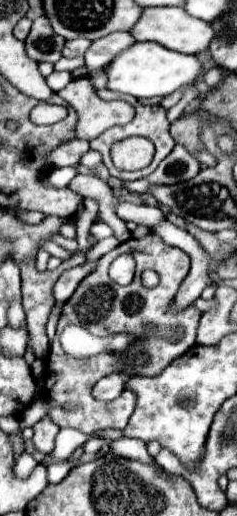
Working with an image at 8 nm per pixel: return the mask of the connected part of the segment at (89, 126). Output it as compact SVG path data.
M88 78L72 80L66 88L58 92L58 96L64 98L76 110L76 138L80 140L92 140L106 128L126 124L134 118L134 108L128 102L100 100Z

